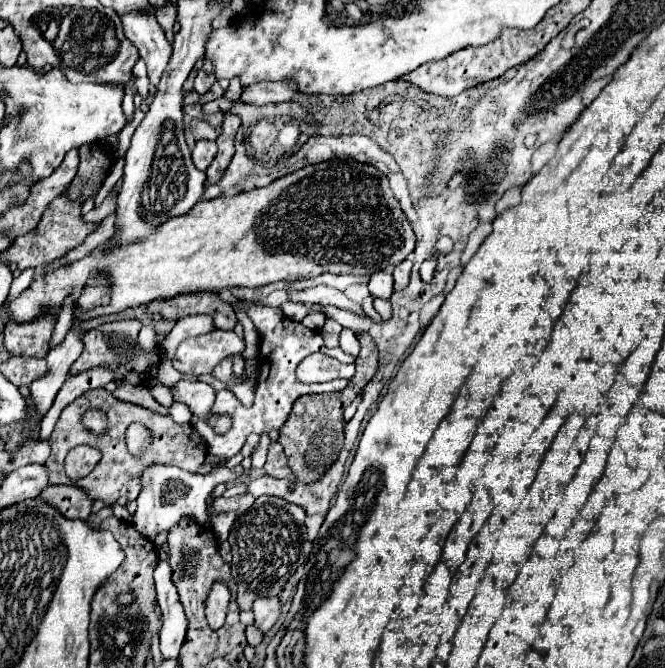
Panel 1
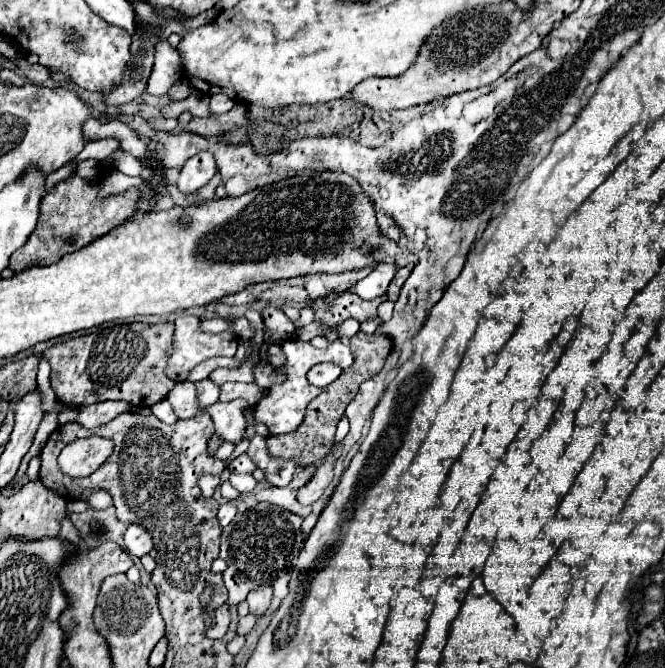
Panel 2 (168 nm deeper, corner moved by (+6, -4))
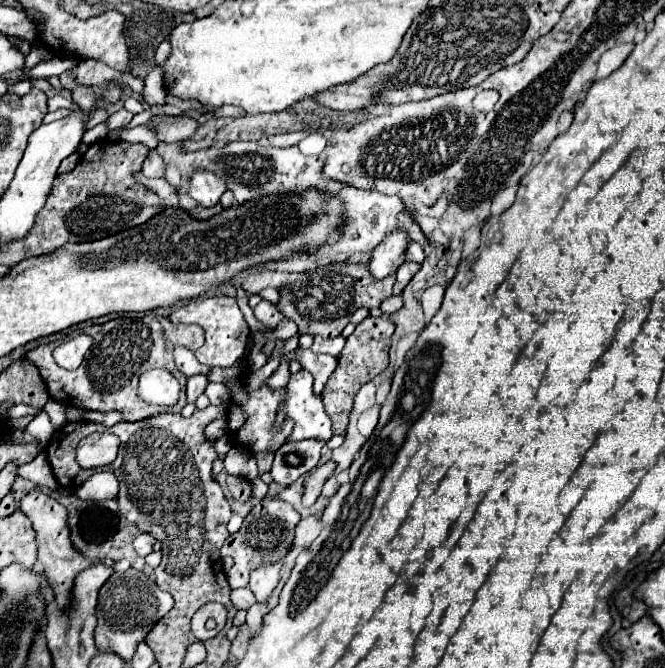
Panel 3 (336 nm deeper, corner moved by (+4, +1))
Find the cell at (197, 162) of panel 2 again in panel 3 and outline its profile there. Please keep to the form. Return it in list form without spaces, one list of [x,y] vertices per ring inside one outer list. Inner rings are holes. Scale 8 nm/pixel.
[[[197,171],[189,181],[189,197],[193,197],[203,207],[215,207],[225,191],[225,181],[209,171]]]

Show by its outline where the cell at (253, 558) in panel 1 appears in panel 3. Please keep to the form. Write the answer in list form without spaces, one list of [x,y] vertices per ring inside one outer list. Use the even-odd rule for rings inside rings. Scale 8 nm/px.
[[[265,497],[257,507],[253,507],[253,511],[245,517],[241,531],[231,535],[221,547],[221,553],[235,559],[235,565],[231,567],[231,571],[227,575],[231,589],[245,587],[249,583],[249,573],[253,567],[259,567],[259,565],[271,563],[271,561],[281,561],[291,547],[293,533],[295,533],[293,529],[297,523],[299,523],[299,513],[289,503],[285,503],[277,497],[273,497],[273,499]]]

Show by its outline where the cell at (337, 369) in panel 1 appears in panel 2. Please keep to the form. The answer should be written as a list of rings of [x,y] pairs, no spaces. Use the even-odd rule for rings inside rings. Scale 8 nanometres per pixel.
[[[315,364],[309,372],[307,372],[307,380],[309,384],[313,386],[319,386],[319,388],[327,388],[331,382],[335,382],[339,376],[341,376],[341,368],[337,364]]]

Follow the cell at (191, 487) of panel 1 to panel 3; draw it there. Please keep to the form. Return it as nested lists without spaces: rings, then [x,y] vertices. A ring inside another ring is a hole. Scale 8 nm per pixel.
[[[141,533],[141,535],[137,535],[135,541],[133,541],[133,549],[135,549],[135,553],[137,553],[139,557],[147,557],[147,555],[153,551],[153,543],[155,543],[153,535]]]

